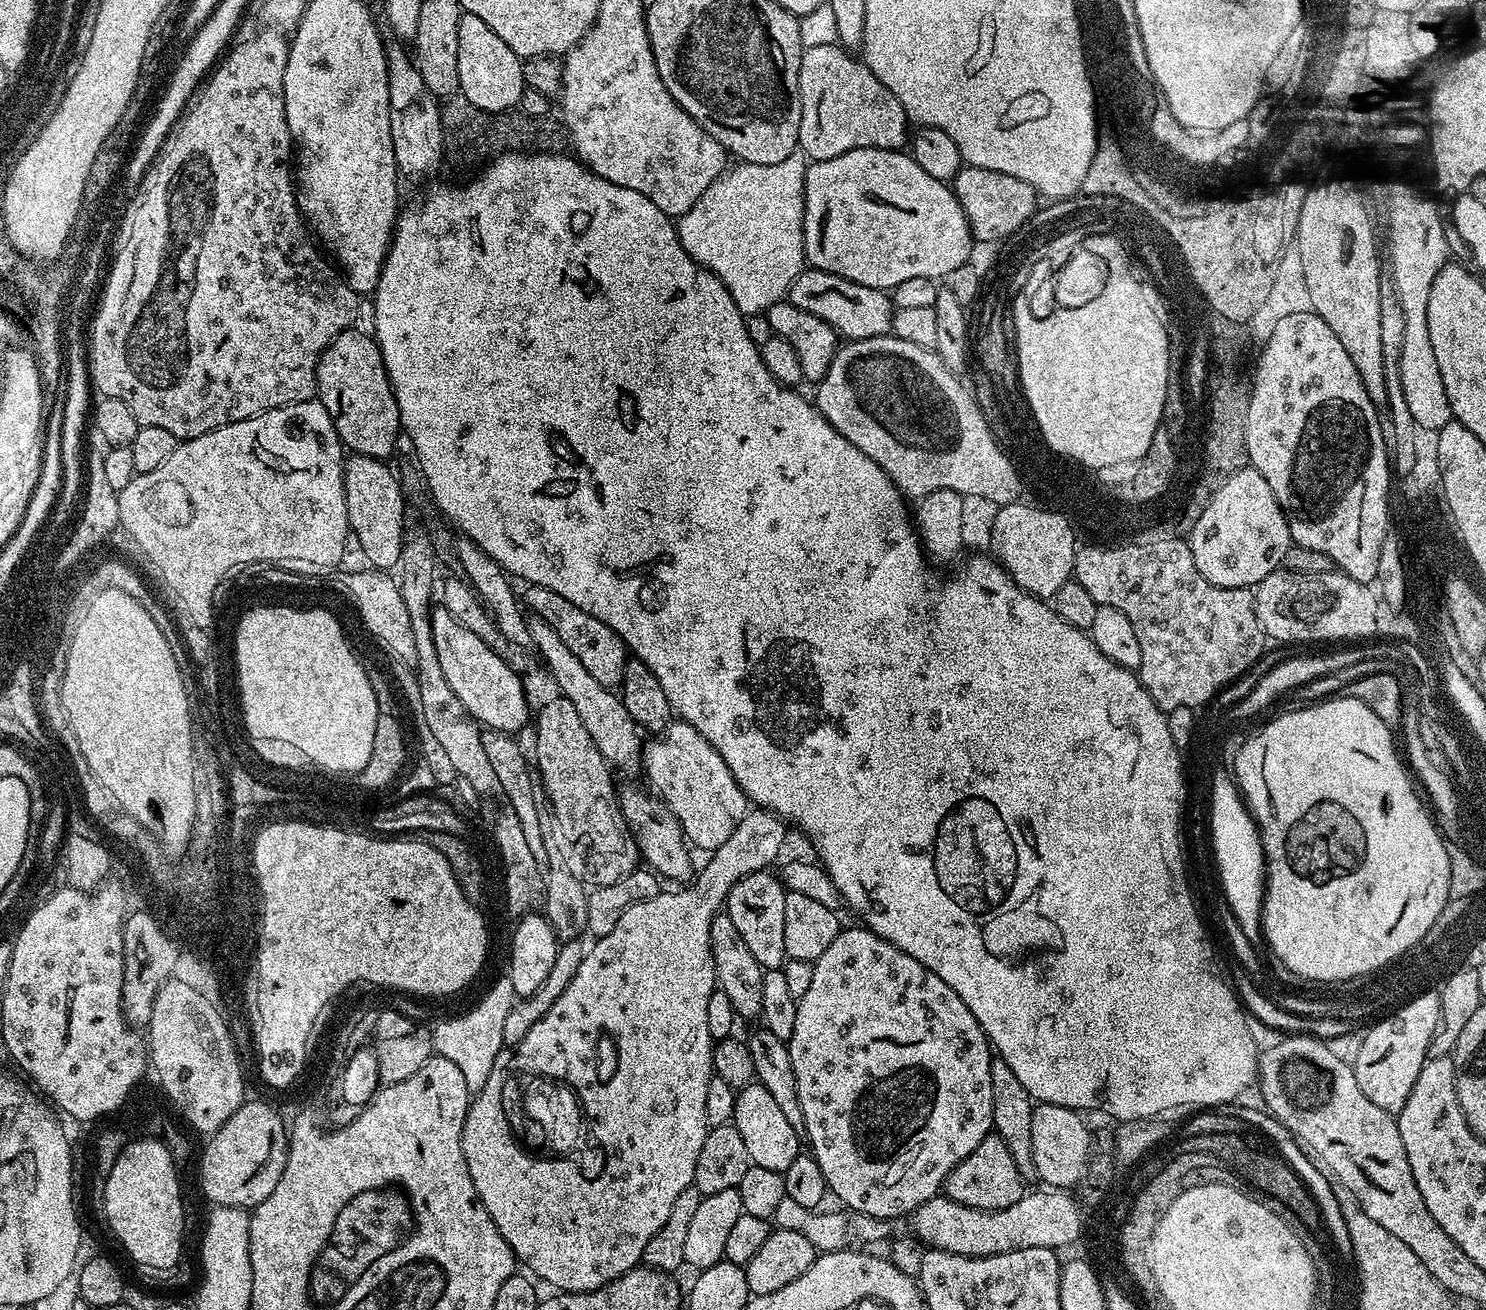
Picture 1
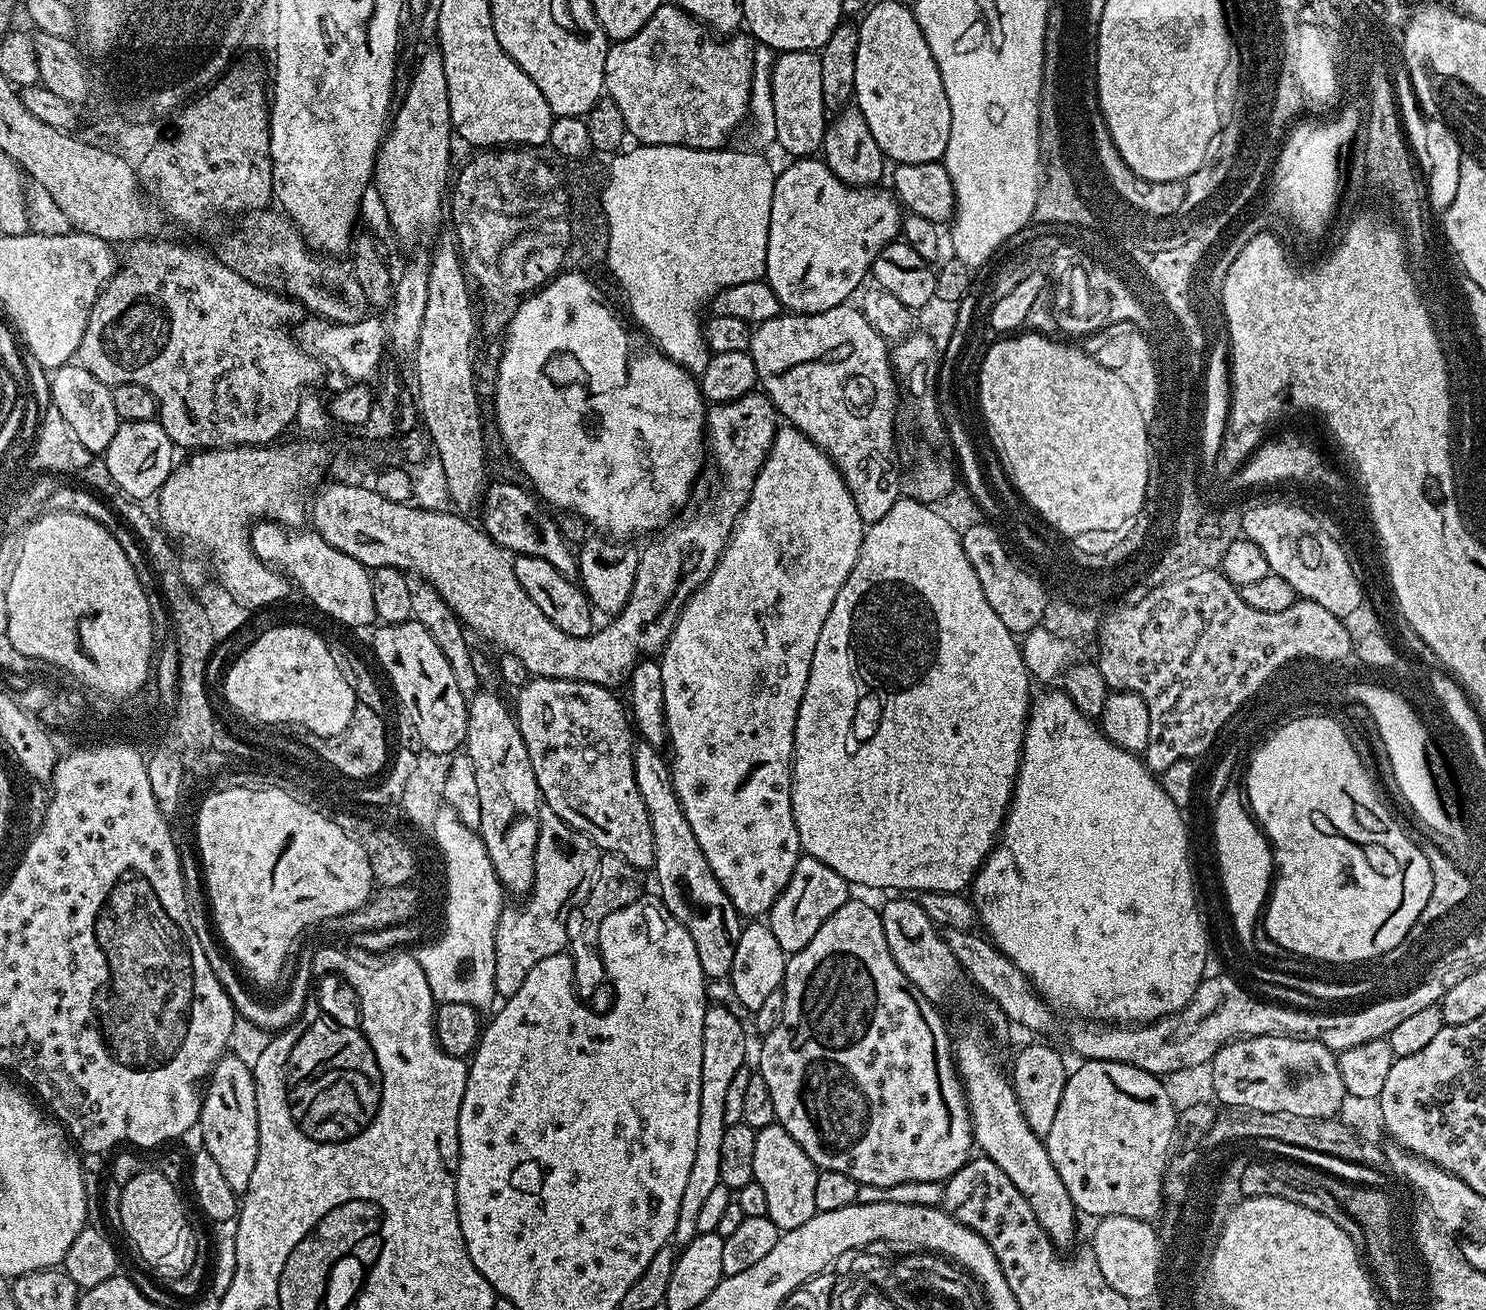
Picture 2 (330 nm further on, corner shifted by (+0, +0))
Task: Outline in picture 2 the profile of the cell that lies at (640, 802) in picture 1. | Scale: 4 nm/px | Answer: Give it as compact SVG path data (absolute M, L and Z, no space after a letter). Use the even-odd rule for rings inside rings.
M545 676L529 679L528 683L519 689L519 692L520 697L517 698L516 704L514 703L514 715L522 738L526 742L526 750L530 754L530 766L534 766L534 778L540 787L543 803L554 814L558 814L558 818L562 818L565 824L569 824L574 830L578 830L584 836L589 836L596 843L597 848L626 858L626 862L630 862L638 869L651 869L656 862L654 858L654 834L650 826L650 818L646 814L646 802L642 802L642 794L638 794L638 782L634 780L634 758L632 757L634 728L630 723L630 716L626 711L625 705L622 703L622 700L622 705L620 705L620 700L616 697L617 693L613 689L603 688L590 682L559 680L558 678L546 678Z

